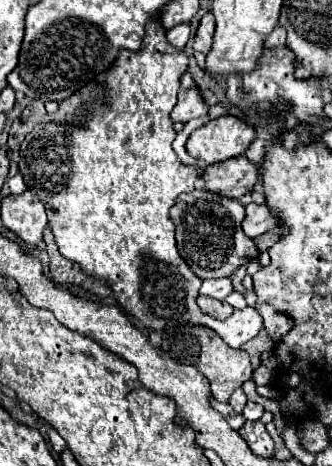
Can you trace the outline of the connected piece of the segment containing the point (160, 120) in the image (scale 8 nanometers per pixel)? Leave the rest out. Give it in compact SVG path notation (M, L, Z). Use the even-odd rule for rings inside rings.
M152 17L146 23L146 35L138 53L122 49L122 53L118 53L118 61L114 61L106 73L98 73L88 87L78 89L78 93L60 101L56 113L46 113L40 119L20 145L18 167L28 189L32 189L46 205L48 225L56 237L60 253L66 259L80 263L82 271L88 275L106 279L126 313L156 331L178 323L206 325L230 347L238 349L264 329L262 317L252 307L234 311L234 315L226 321L218 321L200 311L196 297L202 279L194 277L190 267L178 255L174 225L168 215L176 197L180 193L190 193L198 179L198 169L194 165L184 165L172 149L176 131L170 111L176 105L180 77L186 69L186 49L174 49L166 41L166 29L162 29L158 17Z

